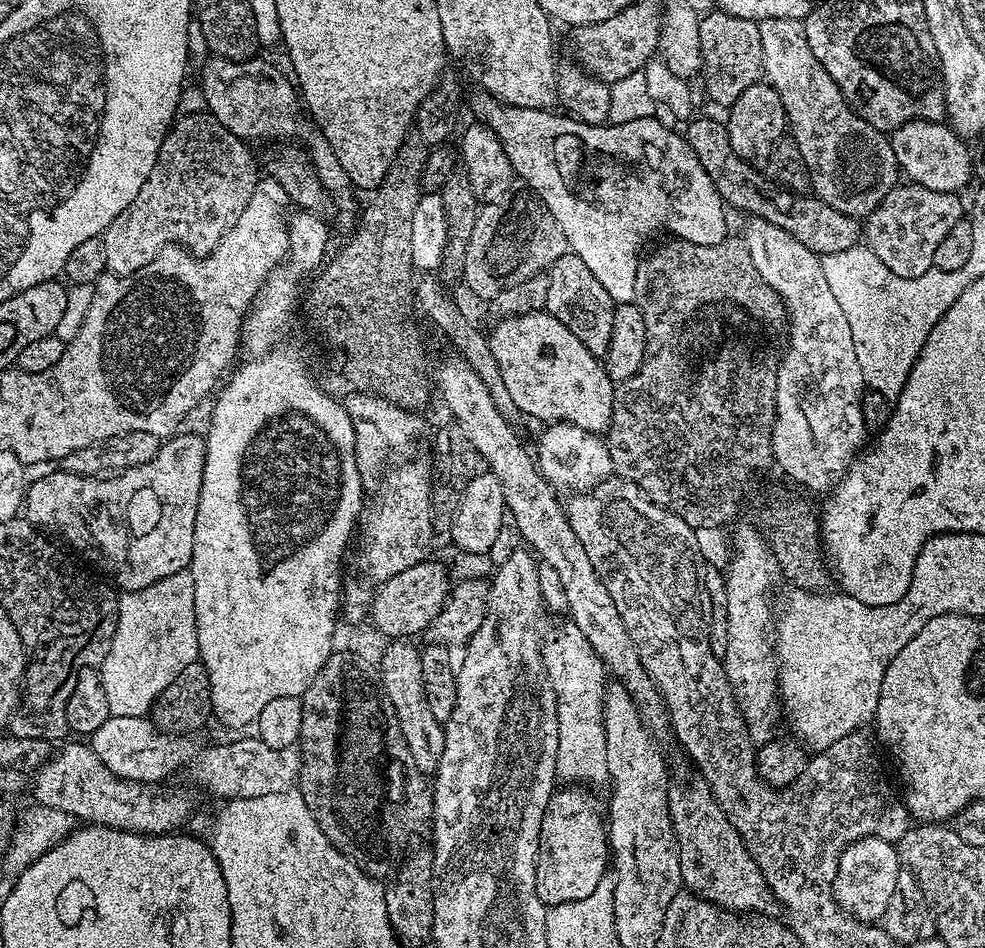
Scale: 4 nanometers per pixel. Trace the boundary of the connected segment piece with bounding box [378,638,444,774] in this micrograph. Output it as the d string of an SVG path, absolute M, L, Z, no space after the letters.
M396 638L380 656L378 663L378 679L390 706L394 706L394 714L398 718L398 726L402 726L402 734L406 738L406 746L410 746L410 755L414 758L414 766L425 774L435 774L438 762L442 762L442 746L444 745L444 724L430 711L424 700L422 690L422 662L419 647L404 638Z

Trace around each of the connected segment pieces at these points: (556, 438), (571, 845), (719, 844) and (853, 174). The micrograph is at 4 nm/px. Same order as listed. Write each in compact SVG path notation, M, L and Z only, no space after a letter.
M552 422L545 428L548 429L540 436L538 463L541 474L553 488L561 493L583 494L613 475L607 443L597 433L563 422Z
M564 786L564 789L553 791L542 818L540 831L540 849L536 859L536 889L538 898L546 906L578 902L590 894L606 879L606 869L610 864L609 846L605 836L606 824L602 819L602 808L596 805L594 797L584 786Z
M693 778L684 780L681 784L673 783L668 789L668 813L672 829L676 835L676 849L680 859L680 878L683 887L711 904L717 904L720 908L726 908L737 914L772 914L777 911L778 905L770 886L766 886L766 878L762 878L762 870L758 870L758 862L746 850L738 830L722 814L722 806L712 796L710 786L706 781Z
M766 18L758 23L758 38L762 42L763 75L782 98L786 128L790 133L790 139L796 143L798 150L802 150L802 158L806 162L812 183L811 191L816 199L826 202L826 206L834 206L834 210L842 214L867 218L880 205L882 198L886 198L886 194L890 194L890 190L897 187L902 176L900 166L896 163L891 139L866 123L844 101L840 87L814 58L806 42L801 21L790 18Z

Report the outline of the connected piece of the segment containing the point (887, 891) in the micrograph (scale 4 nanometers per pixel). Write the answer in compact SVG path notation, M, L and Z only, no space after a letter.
M873 836L855 840L850 846L846 846L838 862L838 874L832 883L832 896L838 906L851 914L855 920L883 921L886 906L894 895L894 886L901 871L900 854L893 841Z

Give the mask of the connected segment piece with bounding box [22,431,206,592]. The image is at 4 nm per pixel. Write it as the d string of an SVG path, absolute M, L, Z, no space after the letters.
M183 432L165 439L150 462L119 474L101 478L57 470L37 480L35 477L24 494L23 515L34 527L53 537L61 536L73 553L81 552L124 592L140 592L146 586L154 586L154 582L162 582L162 578L170 578L170 574L180 574L192 562L194 518L198 518L198 496L202 494L202 470L206 466L205 437Z

